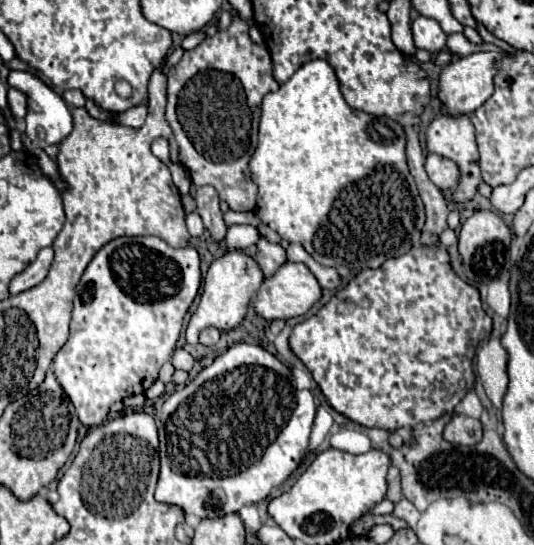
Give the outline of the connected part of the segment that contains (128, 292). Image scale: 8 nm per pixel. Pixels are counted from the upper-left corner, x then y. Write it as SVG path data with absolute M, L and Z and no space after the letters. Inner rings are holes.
M123 236L123 238L115 238L111 240L109 244L105 244L95 256L93 260L89 262L89 266L85 268L77 288L75 288L75 308L73 308L73 320L71 320L71 336L67 340L67 344L59 350L57 358L53 360L53 372L57 376L57 382L61 384L63 392L69 396L71 404L75 406L75 412L79 416L79 420L85 424L85 426L99 426L103 424L103 420L107 418L109 414L109 406L117 400L123 400L127 396L133 396L133 394L139 394L139 392L145 392L155 380L157 380L157 374L159 374L159 368L171 360L171 354L175 350L175 344L179 340L179 334L181 334L181 328L183 328L183 320L185 320L185 314L189 312L197 292L199 292L199 284L201 284L201 268L199 268L199 254L195 248L187 246L187 248L171 248L167 242L163 242L161 238L157 236Z

